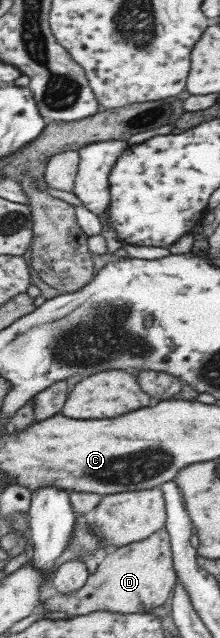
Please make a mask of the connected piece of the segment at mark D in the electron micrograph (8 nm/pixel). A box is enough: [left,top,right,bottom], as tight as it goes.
[42,530,175,617]

